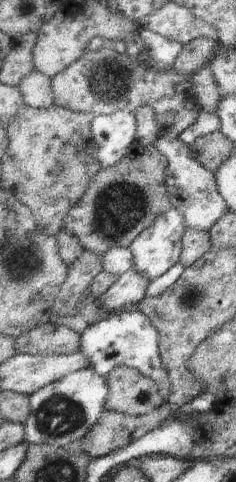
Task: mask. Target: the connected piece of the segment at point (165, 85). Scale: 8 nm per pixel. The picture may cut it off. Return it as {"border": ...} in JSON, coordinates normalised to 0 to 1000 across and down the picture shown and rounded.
{"border":[[[466,100],[364,102],[347,118],[216,160],[229,216],[360,237],[470,237],[496,230],[576,234],[585,222],[644,222],[674,263],[674,280],[729,290],[805,263],[852,218],[822,201],[805,162],[746,147],[653,147],[610,116],[547,116]]]}

